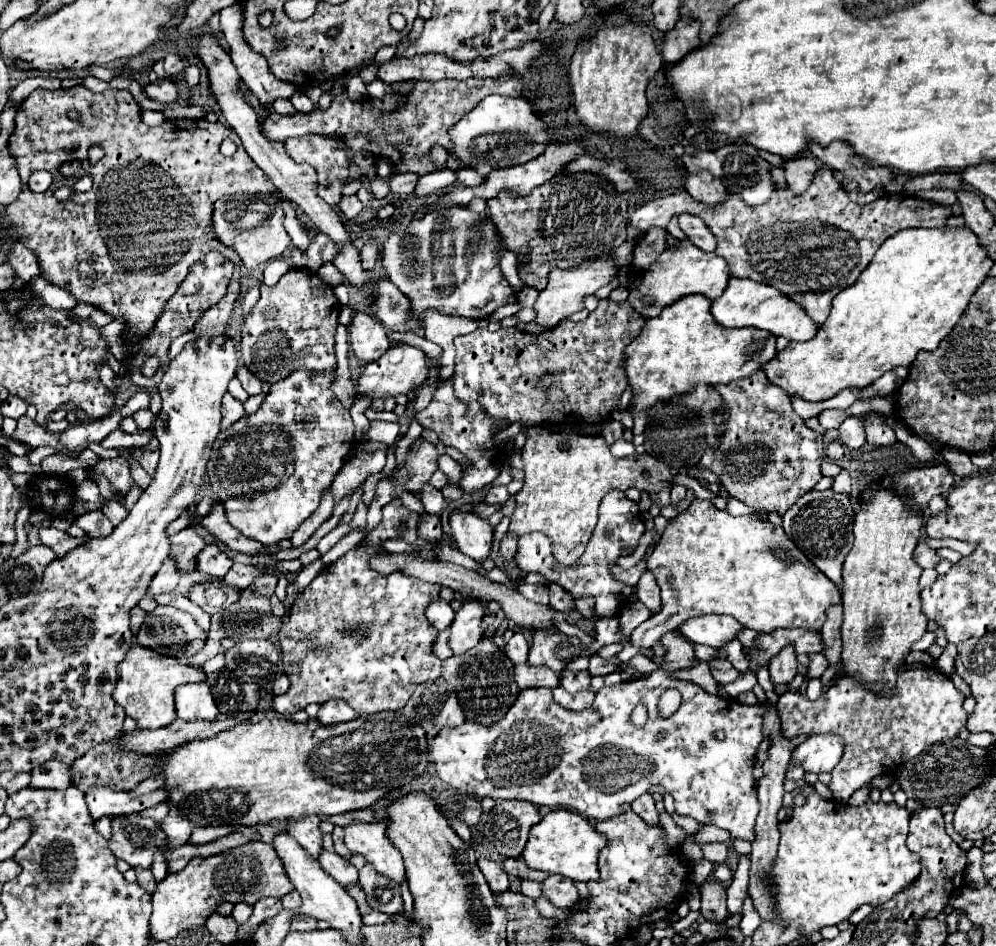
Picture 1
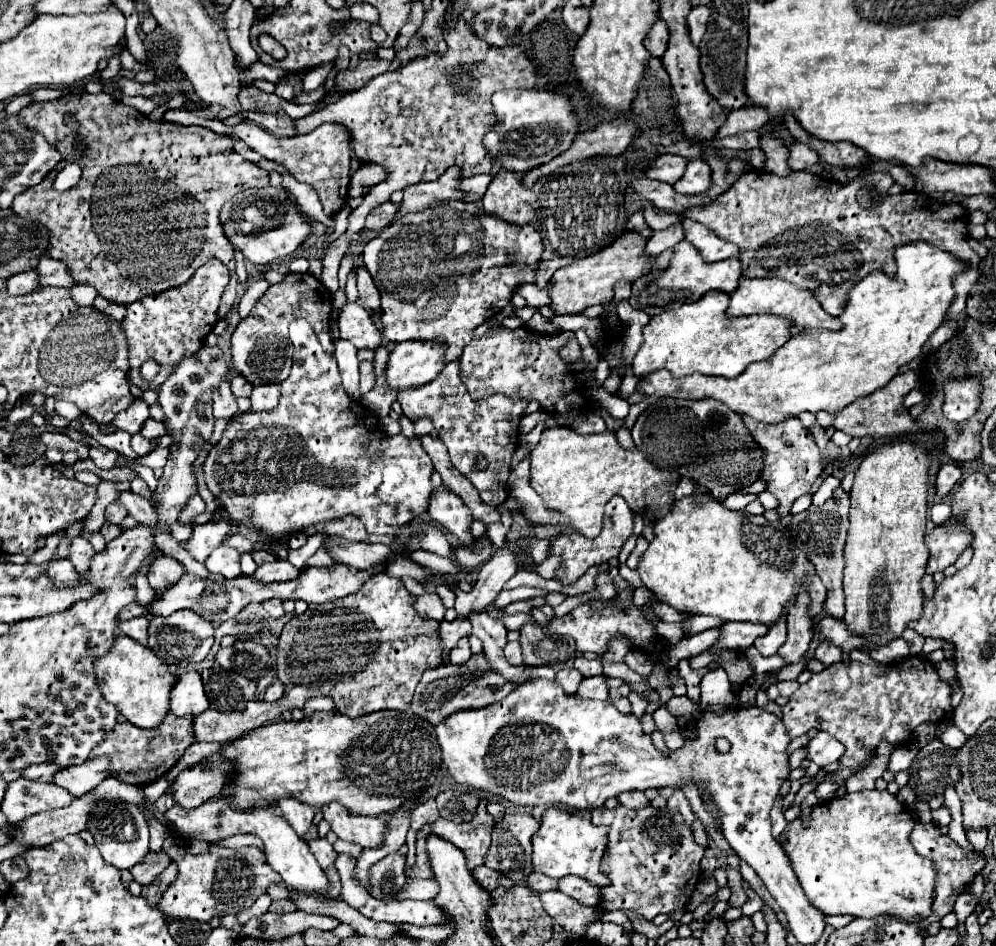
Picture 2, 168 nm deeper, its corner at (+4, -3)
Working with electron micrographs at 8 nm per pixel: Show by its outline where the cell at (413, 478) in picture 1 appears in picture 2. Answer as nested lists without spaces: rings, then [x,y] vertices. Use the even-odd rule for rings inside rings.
[[[306,319],[290,323],[290,341],[294,345],[294,365],[290,377],[280,385],[280,405],[274,411],[240,413],[228,421],[222,439],[210,449],[206,459],[204,473],[208,489],[226,507],[232,523],[246,525],[256,533],[282,535],[318,521],[336,521],[354,515],[362,519],[368,533],[394,535],[428,507],[432,491],[430,477],[434,473],[430,457],[418,439],[408,441],[404,435],[386,435],[378,427],[378,417],[344,391],[334,353],[322,349]]]

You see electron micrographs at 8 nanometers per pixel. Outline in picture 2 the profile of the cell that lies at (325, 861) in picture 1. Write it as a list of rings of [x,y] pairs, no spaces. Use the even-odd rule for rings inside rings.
[[[316,837],[316,839],[308,841],[308,845],[310,845],[310,849],[312,849],[312,853],[314,853],[314,857],[316,857],[316,861],[320,863],[320,867],[322,867],[322,869],[326,869],[326,867],[334,865],[336,855],[338,855],[338,853],[332,849],[332,845],[330,845],[326,839]]]

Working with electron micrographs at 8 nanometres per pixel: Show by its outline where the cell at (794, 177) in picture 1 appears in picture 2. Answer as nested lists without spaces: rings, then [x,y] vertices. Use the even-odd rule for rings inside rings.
[[[792,141],[792,145],[790,145],[790,159],[788,159],[788,167],[792,171],[804,171],[806,167],[814,165],[818,159],[820,159],[818,153],[814,149],[810,149],[806,143]]]

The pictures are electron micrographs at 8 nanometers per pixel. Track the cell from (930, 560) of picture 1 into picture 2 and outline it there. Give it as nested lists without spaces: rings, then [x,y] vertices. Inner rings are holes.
[[[934,527],[932,533],[926,535],[926,545],[930,549],[930,561],[926,571],[934,575],[936,571],[944,571],[946,567],[954,565],[958,555],[970,547],[972,535],[968,529],[944,529],[944,527]]]

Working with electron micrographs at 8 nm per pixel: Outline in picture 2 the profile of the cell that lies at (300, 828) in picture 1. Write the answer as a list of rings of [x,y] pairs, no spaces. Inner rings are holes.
[[[284,797],[284,799],[278,799],[278,809],[282,811],[282,815],[286,817],[286,821],[294,827],[294,831],[300,835],[300,837],[304,837],[304,833],[310,829],[310,825],[312,825],[312,817],[314,817],[314,813],[316,813],[316,809],[314,807],[310,807],[310,805],[306,805],[306,803],[300,803],[300,801],[296,801],[296,799],[288,799],[288,797]]]

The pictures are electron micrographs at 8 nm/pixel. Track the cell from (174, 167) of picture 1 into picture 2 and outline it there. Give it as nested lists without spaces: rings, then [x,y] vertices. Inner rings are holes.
[[[70,95],[58,101],[32,103],[22,109],[18,115],[32,131],[42,133],[50,143],[58,145],[58,151],[64,155],[60,169],[66,163],[76,161],[82,167],[82,177],[76,187],[66,193],[58,193],[52,189],[54,177],[58,169],[50,171],[50,175],[38,185],[18,195],[12,203],[16,215],[26,217],[30,221],[38,221],[50,231],[50,251],[48,255],[54,259],[62,259],[68,263],[70,273],[82,285],[94,285],[104,299],[116,303],[132,303],[150,293],[160,293],[170,287],[178,287],[182,281],[188,281],[194,271],[204,265],[208,259],[216,257],[230,269],[230,283],[222,293],[220,317],[234,307],[236,301],[236,273],[234,273],[234,247],[224,235],[220,223],[220,209],[226,201],[230,201],[236,193],[250,187],[266,187],[268,173],[254,163],[244,161],[232,147],[232,139],[226,135],[216,135],[204,127],[182,127],[166,121],[150,121],[142,117],[136,109],[116,103],[110,95]],[[72,115],[78,121],[78,129],[70,129],[64,123],[64,117]],[[78,135],[84,139],[88,149],[84,153],[74,151],[74,141]]]

